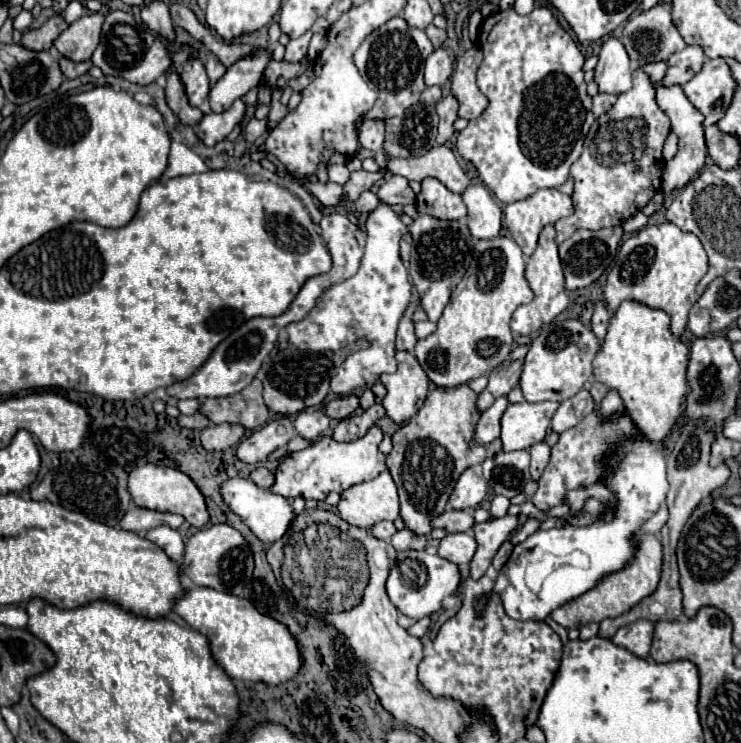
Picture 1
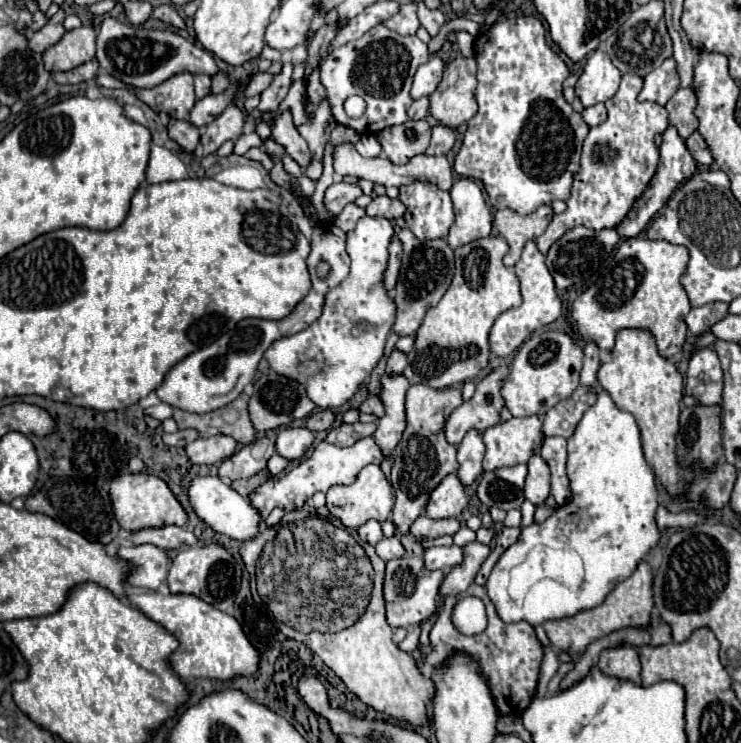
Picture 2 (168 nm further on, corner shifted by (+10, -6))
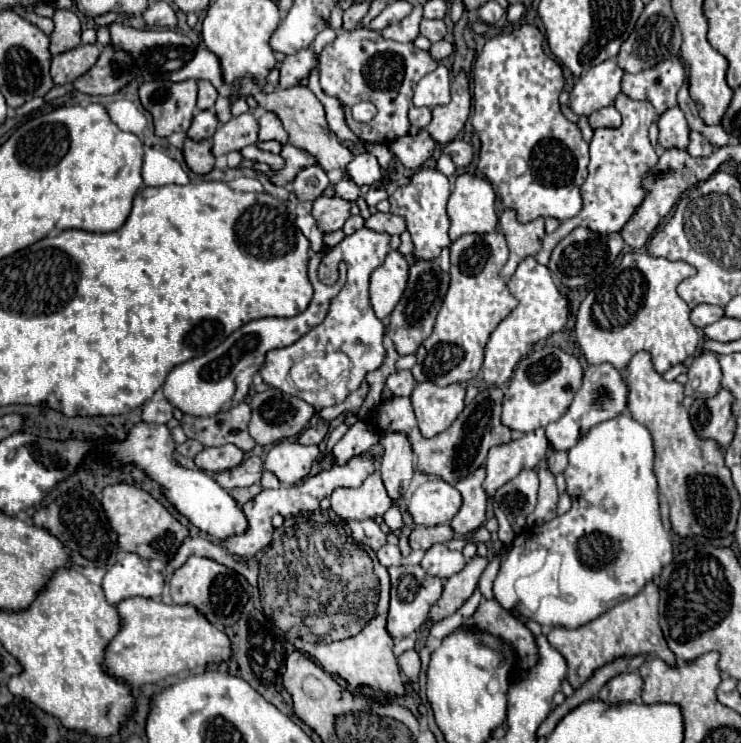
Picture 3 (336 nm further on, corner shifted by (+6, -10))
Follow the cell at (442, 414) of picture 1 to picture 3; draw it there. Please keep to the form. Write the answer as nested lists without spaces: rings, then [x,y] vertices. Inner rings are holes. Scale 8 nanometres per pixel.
[[[418,383],[410,395],[420,433],[434,437],[450,427],[464,409],[464,387],[454,383],[438,387],[434,383]]]

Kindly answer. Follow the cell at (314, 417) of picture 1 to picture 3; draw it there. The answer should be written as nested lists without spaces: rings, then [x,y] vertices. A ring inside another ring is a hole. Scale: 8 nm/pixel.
[[[296,441],[276,443],[264,459],[264,469],[274,473],[280,483],[300,483],[308,473],[316,457],[320,455],[318,445],[300,445]]]

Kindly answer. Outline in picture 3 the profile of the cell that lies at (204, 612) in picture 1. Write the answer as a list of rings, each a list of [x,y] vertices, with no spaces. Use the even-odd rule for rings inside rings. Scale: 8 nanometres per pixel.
[[[132,597],[132,599],[124,599],[122,603],[118,603],[116,609],[120,615],[120,631],[106,645],[104,671],[132,687],[140,687],[146,683],[158,683],[158,679],[168,679],[168,677],[198,669],[208,663],[220,663],[230,657],[230,639],[226,637],[226,633],[218,631],[212,623],[206,621],[206,617],[202,617],[190,605],[164,605],[154,599]]]

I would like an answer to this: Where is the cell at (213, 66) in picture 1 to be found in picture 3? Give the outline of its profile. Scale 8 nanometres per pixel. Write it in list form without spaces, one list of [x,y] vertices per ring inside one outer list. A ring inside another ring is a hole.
[[[198,81],[198,109],[204,111],[204,109],[212,109],[214,103],[216,103],[216,89],[212,87],[210,81]]]

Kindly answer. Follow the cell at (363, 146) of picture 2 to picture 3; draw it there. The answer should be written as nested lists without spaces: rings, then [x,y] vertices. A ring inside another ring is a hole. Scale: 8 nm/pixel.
[[[362,153],[362,155],[356,155],[348,167],[346,167],[346,175],[358,185],[372,185],[376,183],[380,177],[382,177],[382,169],[378,165],[378,159],[370,153]]]

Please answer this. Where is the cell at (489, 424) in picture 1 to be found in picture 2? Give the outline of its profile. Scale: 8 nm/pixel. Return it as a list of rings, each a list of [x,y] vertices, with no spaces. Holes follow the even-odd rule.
[[[470,429],[464,435],[462,443],[458,445],[458,463],[460,463],[458,477],[464,485],[474,483],[482,475],[482,471],[484,471],[482,469],[484,451],[486,451],[486,445],[482,443],[482,433]]]

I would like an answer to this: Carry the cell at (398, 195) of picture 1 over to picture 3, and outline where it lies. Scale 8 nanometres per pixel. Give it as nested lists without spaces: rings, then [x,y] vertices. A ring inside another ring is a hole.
[[[374,213],[368,221],[366,227],[378,233],[388,233],[388,235],[400,235],[402,231],[406,231],[406,221],[398,215],[392,213]]]

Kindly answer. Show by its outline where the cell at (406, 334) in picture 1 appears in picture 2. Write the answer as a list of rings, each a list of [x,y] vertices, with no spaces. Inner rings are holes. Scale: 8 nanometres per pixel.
[[[394,349],[386,361],[386,373],[402,373],[404,367],[406,367],[406,355]]]

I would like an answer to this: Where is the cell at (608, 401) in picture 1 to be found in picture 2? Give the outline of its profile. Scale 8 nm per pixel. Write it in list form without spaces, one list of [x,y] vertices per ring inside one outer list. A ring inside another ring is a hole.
[[[606,391],[598,393],[596,403],[584,413],[574,435],[568,439],[566,473],[574,493],[572,503],[558,507],[542,525],[534,523],[524,527],[518,541],[502,553],[486,581],[488,597],[506,623],[528,621],[530,625],[540,625],[548,619],[562,619],[596,607],[618,581],[634,573],[636,565],[658,543],[660,535],[654,521],[658,489],[654,471],[642,455],[640,431],[634,417],[620,411]]]

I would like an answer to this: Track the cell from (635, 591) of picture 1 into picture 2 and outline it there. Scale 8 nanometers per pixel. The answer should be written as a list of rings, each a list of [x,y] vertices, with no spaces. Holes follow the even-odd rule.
[[[642,561],[638,569],[634,571],[634,575],[618,583],[618,587],[614,587],[614,591],[598,607],[592,607],[590,611],[580,611],[578,615],[572,615],[560,621],[546,621],[544,631],[556,649],[568,651],[574,657],[584,653],[588,643],[608,635],[610,631],[616,631],[622,627],[640,627],[650,623],[652,605],[654,605],[652,603],[652,571],[650,571],[650,565]]]

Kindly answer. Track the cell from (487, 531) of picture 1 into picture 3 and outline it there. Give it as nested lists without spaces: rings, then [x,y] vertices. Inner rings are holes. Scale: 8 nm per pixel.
[[[474,557],[460,573],[452,575],[446,579],[444,583],[444,591],[442,591],[442,597],[438,599],[438,603],[430,609],[430,619],[434,623],[442,621],[444,617],[450,617],[452,613],[456,613],[464,601],[474,593],[476,585],[478,585],[478,579],[482,575],[482,571],[486,569],[488,561],[484,557]]]

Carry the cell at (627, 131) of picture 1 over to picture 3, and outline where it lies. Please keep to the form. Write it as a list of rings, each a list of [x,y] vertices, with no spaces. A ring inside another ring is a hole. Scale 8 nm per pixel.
[[[622,93],[616,97],[614,107],[622,115],[622,125],[616,127],[616,129],[596,129],[594,131],[594,137],[590,141],[588,177],[582,185],[584,207],[576,217],[572,217],[568,221],[562,221],[556,231],[552,231],[544,237],[542,249],[536,255],[536,261],[542,263],[542,265],[548,265],[552,249],[572,229],[588,227],[588,229],[598,231],[598,233],[620,231],[644,199],[644,189],[640,185],[642,177],[658,161],[658,155],[656,155],[656,151],[654,151],[654,147],[650,145],[650,139],[648,139],[648,127],[658,119],[658,113],[654,111],[654,107],[650,103],[634,101],[634,99],[630,99]]]

